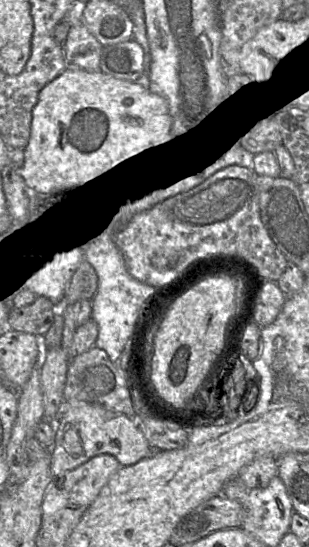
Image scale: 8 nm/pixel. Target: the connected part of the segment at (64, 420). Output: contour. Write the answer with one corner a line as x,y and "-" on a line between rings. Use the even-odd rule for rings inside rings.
71,399
64,402
56,421
55,441
51,449
51,471
54,478
58,477
100,454
110,454
121,466
129,466
151,453
151,446
135,420
124,414
111,412
99,404

